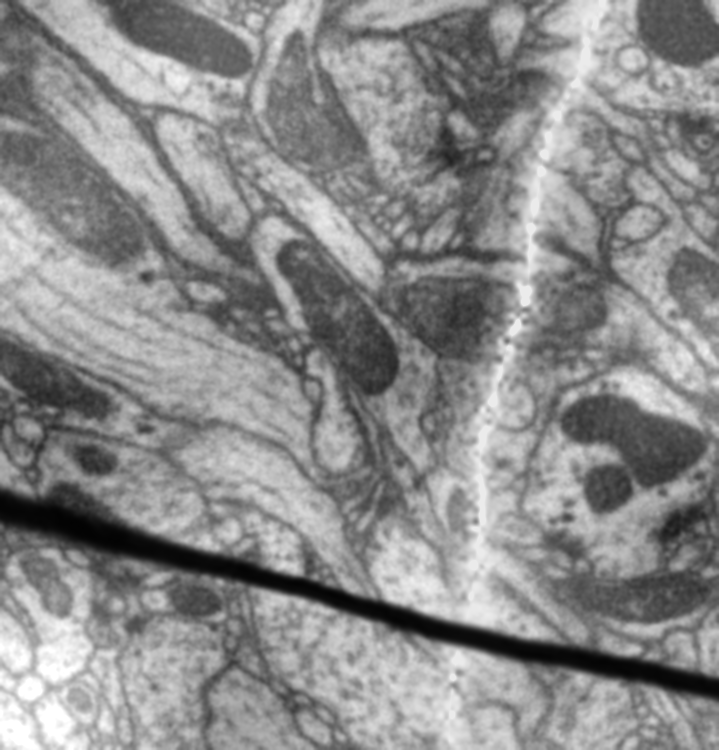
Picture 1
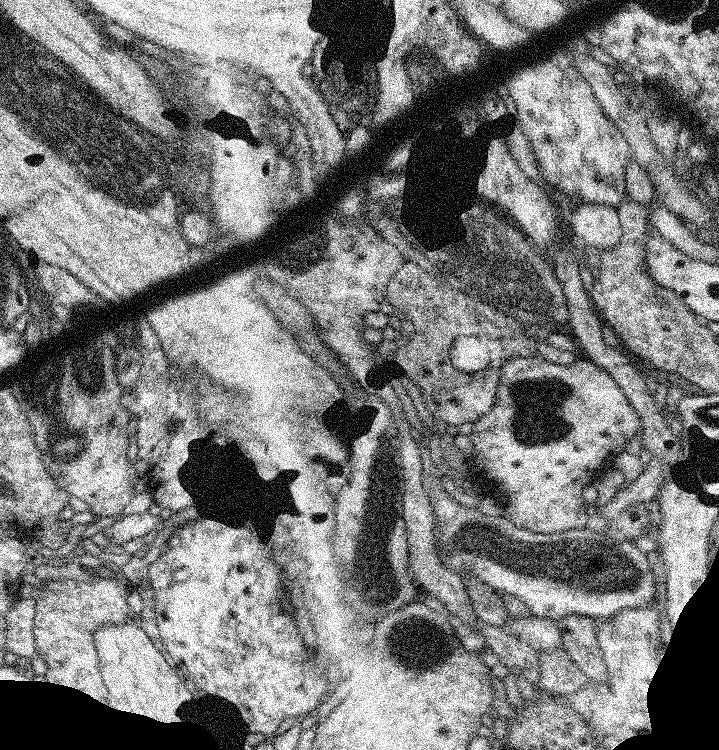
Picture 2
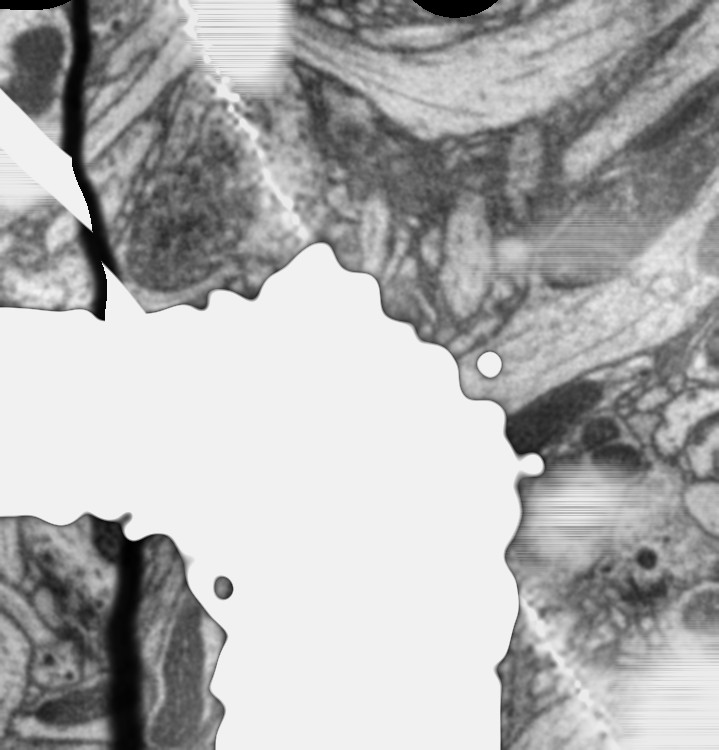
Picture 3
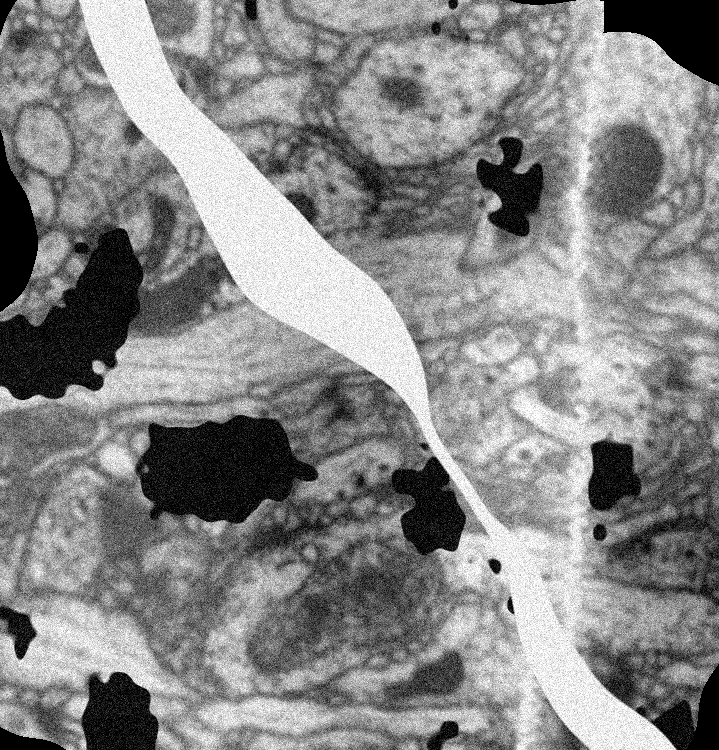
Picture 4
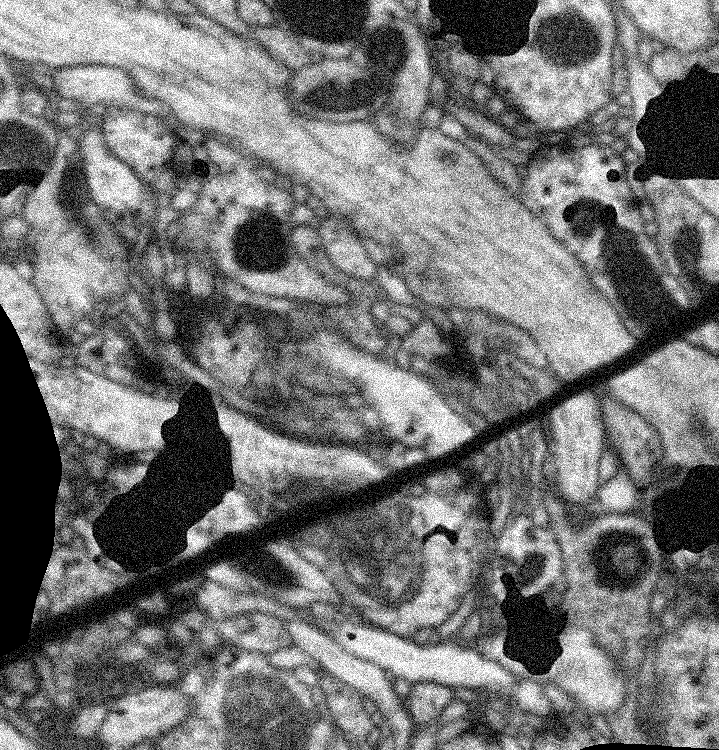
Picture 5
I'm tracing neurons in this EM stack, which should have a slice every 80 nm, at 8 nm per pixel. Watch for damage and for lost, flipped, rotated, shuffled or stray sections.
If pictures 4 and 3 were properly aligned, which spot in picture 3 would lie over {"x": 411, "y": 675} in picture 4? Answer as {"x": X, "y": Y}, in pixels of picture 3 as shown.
{"x": 113, "y": 183}

